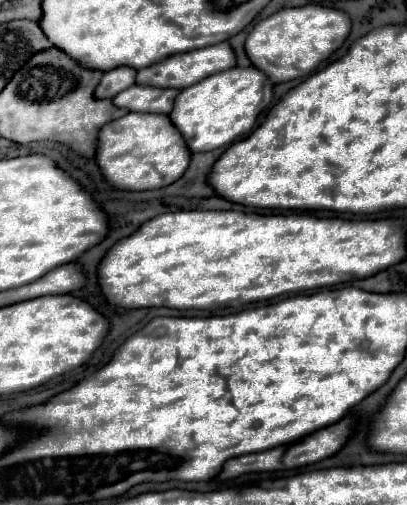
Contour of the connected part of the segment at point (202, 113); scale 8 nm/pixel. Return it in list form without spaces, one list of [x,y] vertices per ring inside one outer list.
[[[255,66],[229,68],[185,88],[179,94],[179,100],[175,102],[175,108],[169,116],[171,120],[175,120],[175,126],[179,128],[179,132],[183,132],[183,138],[193,152],[207,152],[249,134],[255,128],[259,114],[271,102],[273,82],[265,72]]]

